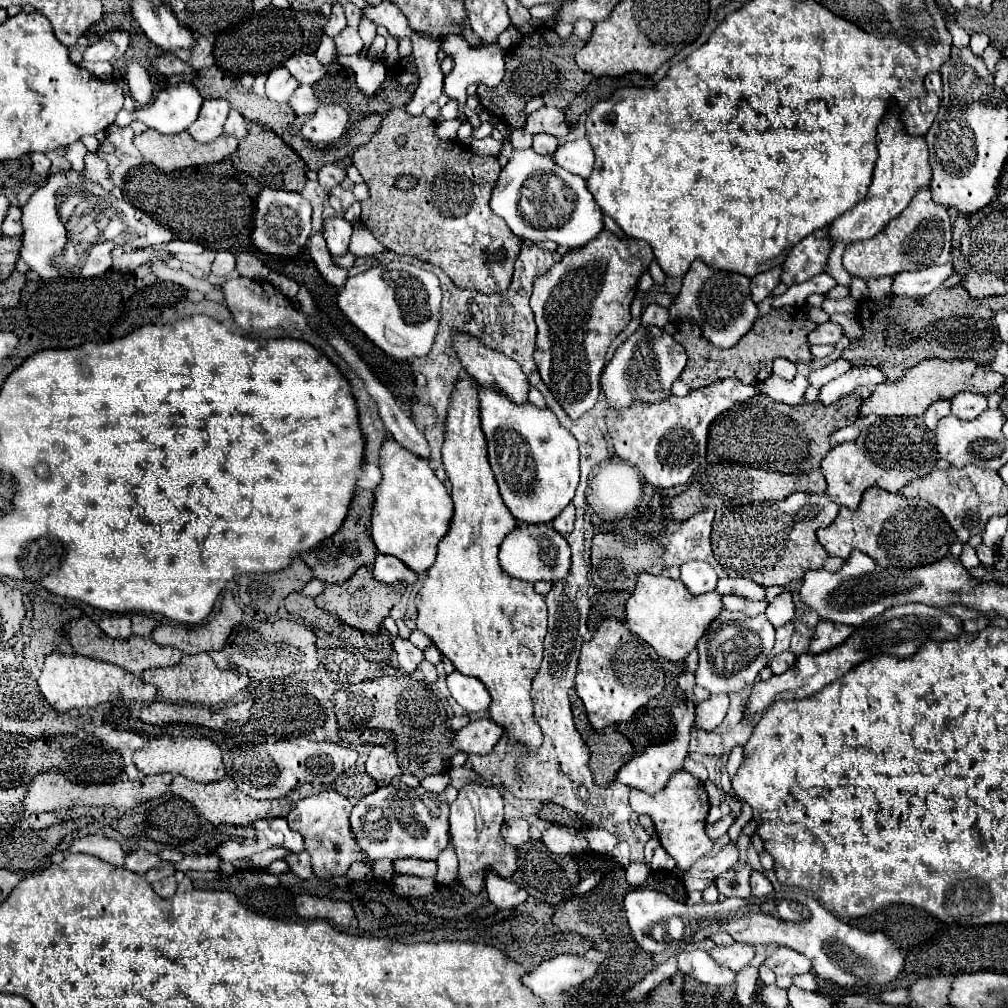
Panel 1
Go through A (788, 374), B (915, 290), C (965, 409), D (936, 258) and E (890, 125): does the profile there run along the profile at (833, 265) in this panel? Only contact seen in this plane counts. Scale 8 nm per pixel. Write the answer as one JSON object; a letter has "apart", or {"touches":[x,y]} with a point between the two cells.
{"A":"apart","B":"apart","C":"apart","D":{"touches":[842,262]},"E":{"touches":[840,242]}}

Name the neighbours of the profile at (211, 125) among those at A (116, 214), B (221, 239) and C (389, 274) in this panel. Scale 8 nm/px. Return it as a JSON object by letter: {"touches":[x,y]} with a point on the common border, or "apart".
{"A":"apart","B":"apart","C":"apart"}

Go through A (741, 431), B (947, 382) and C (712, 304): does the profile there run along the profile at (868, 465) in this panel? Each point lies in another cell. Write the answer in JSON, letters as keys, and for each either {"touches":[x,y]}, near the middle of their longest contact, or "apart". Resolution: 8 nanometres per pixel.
{"A":{"touches":[826,455]},"B":{"touches":[901,415]},"C":"apart"}

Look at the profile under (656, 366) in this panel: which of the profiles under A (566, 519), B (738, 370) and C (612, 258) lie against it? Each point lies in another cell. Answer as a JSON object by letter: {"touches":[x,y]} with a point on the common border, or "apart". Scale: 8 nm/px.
{"A":"apart","B":{"touches":[686,359]},"C":{"touches":[600,377]}}

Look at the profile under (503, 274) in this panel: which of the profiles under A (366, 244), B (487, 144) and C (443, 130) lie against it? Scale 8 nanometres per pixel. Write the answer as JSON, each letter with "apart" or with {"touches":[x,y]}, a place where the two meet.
{"A":{"touches":[374,236]},"B":{"touches":[481,155]},"C":{"touches":[441,138]}}

